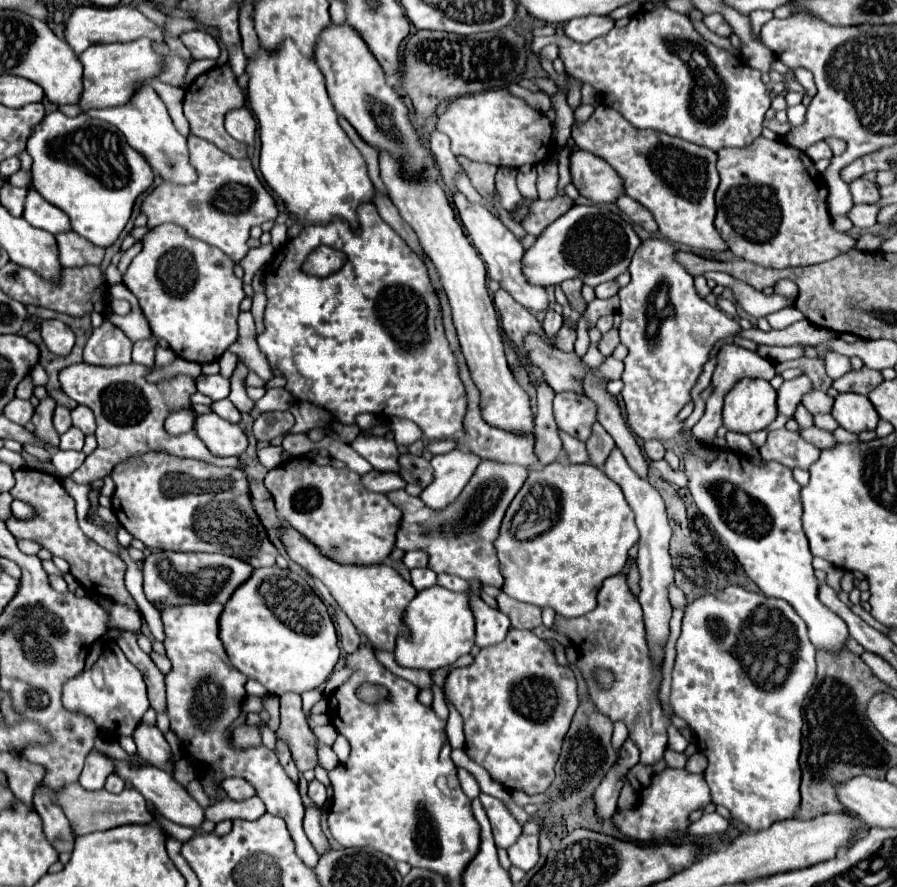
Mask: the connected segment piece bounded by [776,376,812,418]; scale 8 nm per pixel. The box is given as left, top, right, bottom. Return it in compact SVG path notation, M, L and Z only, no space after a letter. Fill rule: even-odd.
M798 376L794 380L788 380L782 384L782 388L778 390L778 414L784 414L784 416L792 416L796 406L800 404L802 396L806 392L812 390L812 382L808 380L808 376Z

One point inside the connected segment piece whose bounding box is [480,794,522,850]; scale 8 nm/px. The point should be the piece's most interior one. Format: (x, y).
(506, 830)

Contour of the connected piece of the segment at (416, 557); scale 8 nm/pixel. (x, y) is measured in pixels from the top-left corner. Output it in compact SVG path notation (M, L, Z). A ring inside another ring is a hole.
M410 550L410 552L404 554L402 562L404 562L410 570L412 570L412 568L418 568L418 566L426 568L426 566L428 566L428 554L424 554L424 550Z

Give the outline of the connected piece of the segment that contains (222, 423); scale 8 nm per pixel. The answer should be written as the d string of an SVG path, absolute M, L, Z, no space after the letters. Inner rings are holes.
M212 412L198 416L194 430L214 456L240 456L248 446L238 424L230 424Z

